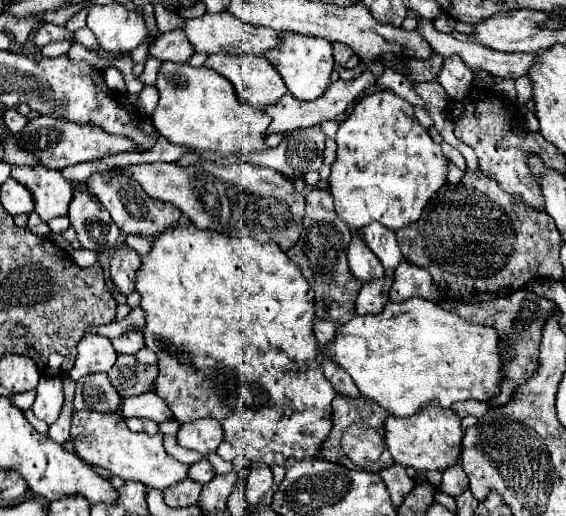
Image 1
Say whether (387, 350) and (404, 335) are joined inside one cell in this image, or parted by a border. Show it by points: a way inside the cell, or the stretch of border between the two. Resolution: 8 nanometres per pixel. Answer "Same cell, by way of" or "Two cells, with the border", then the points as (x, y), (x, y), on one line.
Same cell, by way of (395, 343)

